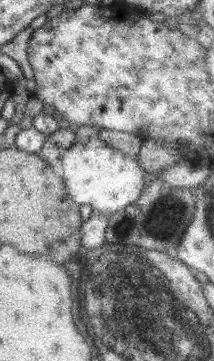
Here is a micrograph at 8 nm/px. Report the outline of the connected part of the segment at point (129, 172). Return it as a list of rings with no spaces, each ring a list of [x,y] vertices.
[[[98,137],[85,143],[74,142],[71,147],[61,150],[61,180],[67,190],[67,196],[79,207],[87,205],[91,211],[105,216],[117,211],[123,212],[139,198],[143,190],[145,171],[141,169],[137,154],[127,156],[109,145],[105,145]]]

